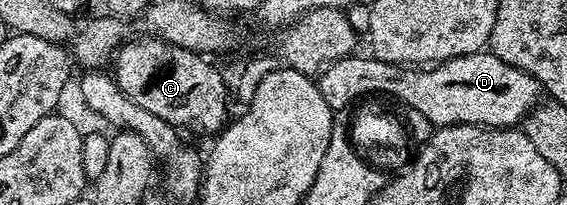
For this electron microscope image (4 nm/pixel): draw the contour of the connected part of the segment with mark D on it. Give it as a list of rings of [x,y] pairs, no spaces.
[[[489,52],[456,56],[425,68],[385,62],[373,56],[358,57],[336,60],[317,75],[320,96],[324,96],[335,112],[341,112],[345,106],[353,107],[367,96],[391,94],[416,113],[423,114],[434,128],[456,124],[514,128],[534,109],[540,98],[538,81],[532,75],[512,68],[512,64],[504,64],[504,60]]]

